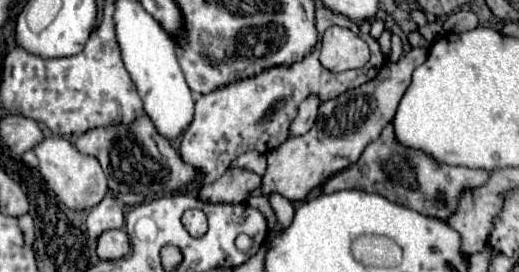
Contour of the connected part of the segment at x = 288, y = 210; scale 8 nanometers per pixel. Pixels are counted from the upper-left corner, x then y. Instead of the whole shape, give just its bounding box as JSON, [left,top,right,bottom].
[249,188,295,234]

